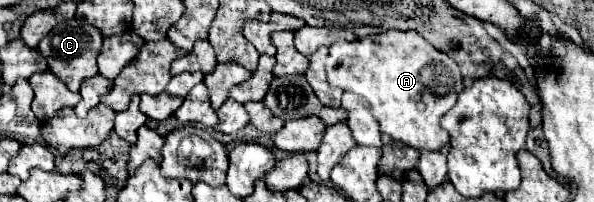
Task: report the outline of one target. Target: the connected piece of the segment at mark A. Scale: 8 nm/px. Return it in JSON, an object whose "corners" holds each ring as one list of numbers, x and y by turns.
{"corners":[[387,30,383,34,357,38,355,42,337,40,329,48,325,68,327,68,327,82,331,86,355,92,367,100,369,108,373,110,373,116,381,124,381,132,389,134,391,138,417,150,421,148,435,150,449,142,449,134,439,126,439,118,457,102,457,96,463,90,463,78,457,62,447,54,439,52,437,48,433,48,419,32]]}

